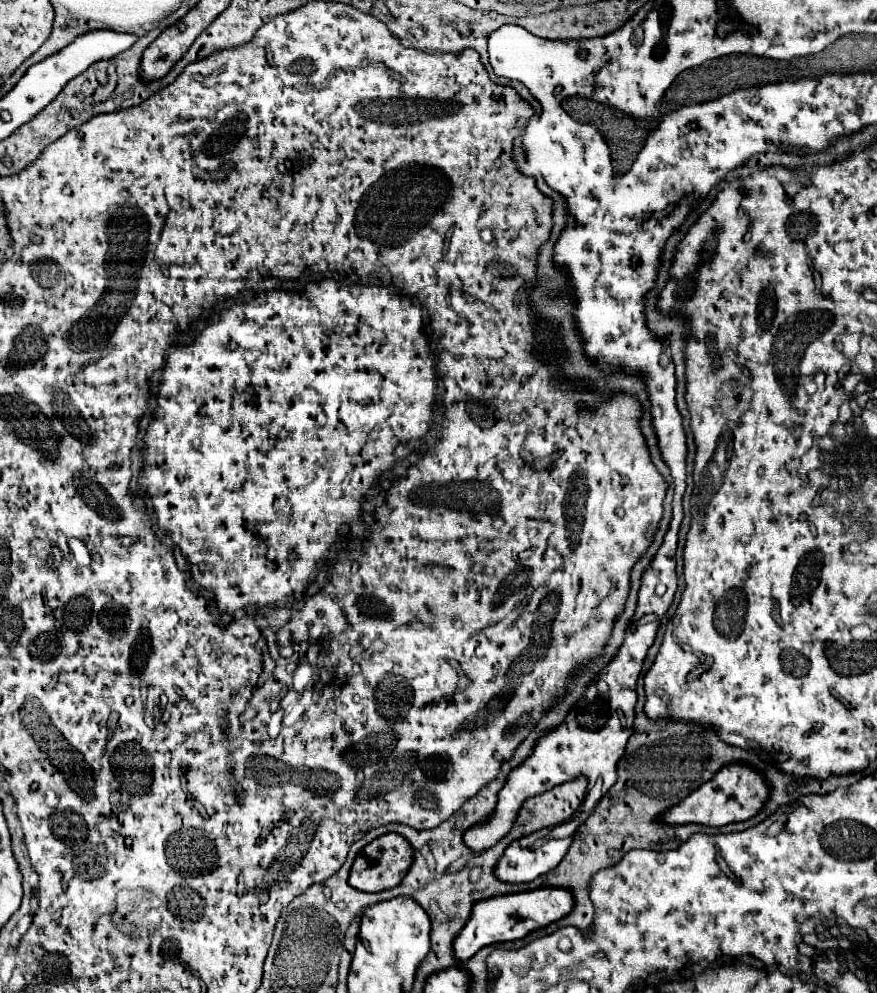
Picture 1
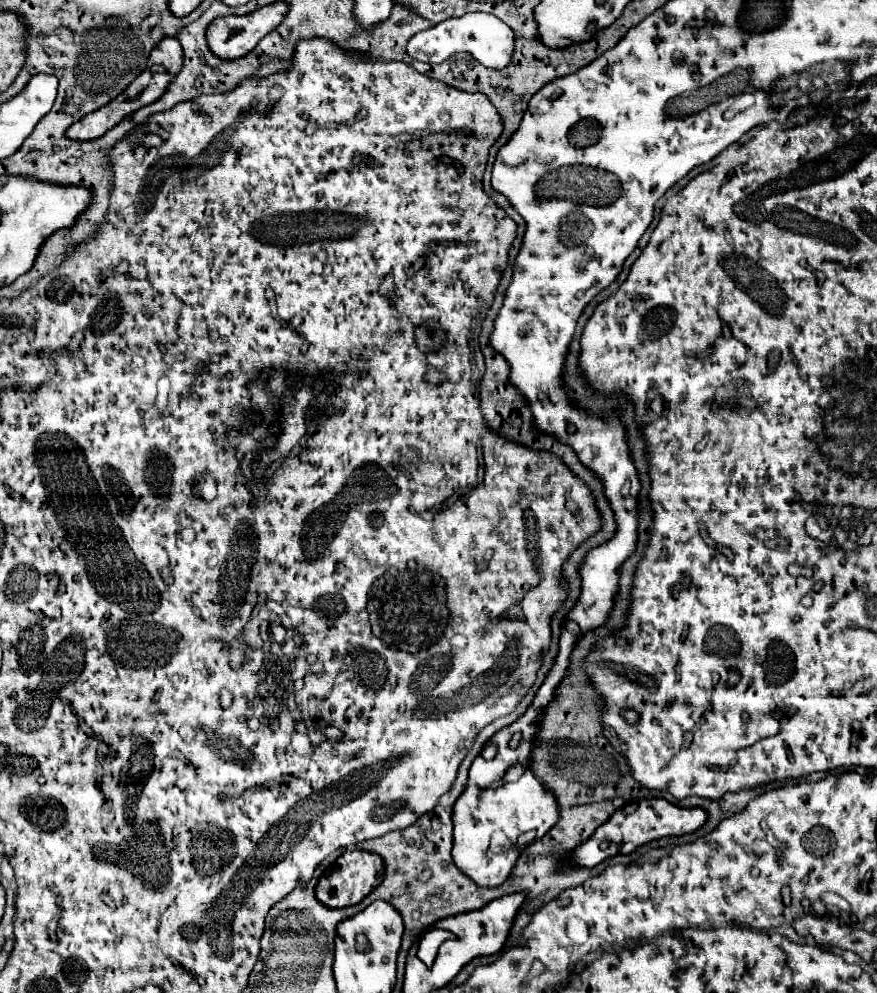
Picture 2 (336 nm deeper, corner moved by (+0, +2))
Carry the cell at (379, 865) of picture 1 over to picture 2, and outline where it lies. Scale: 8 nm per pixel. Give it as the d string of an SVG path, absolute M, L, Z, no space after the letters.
M365 850L345 852L321 876L321 880L317 884L317 896L323 904L327 904L331 908L353 906L353 904L359 904L383 880L383 874L385 874L385 862L381 860L381 856L377 856L373 852L365 852Z

